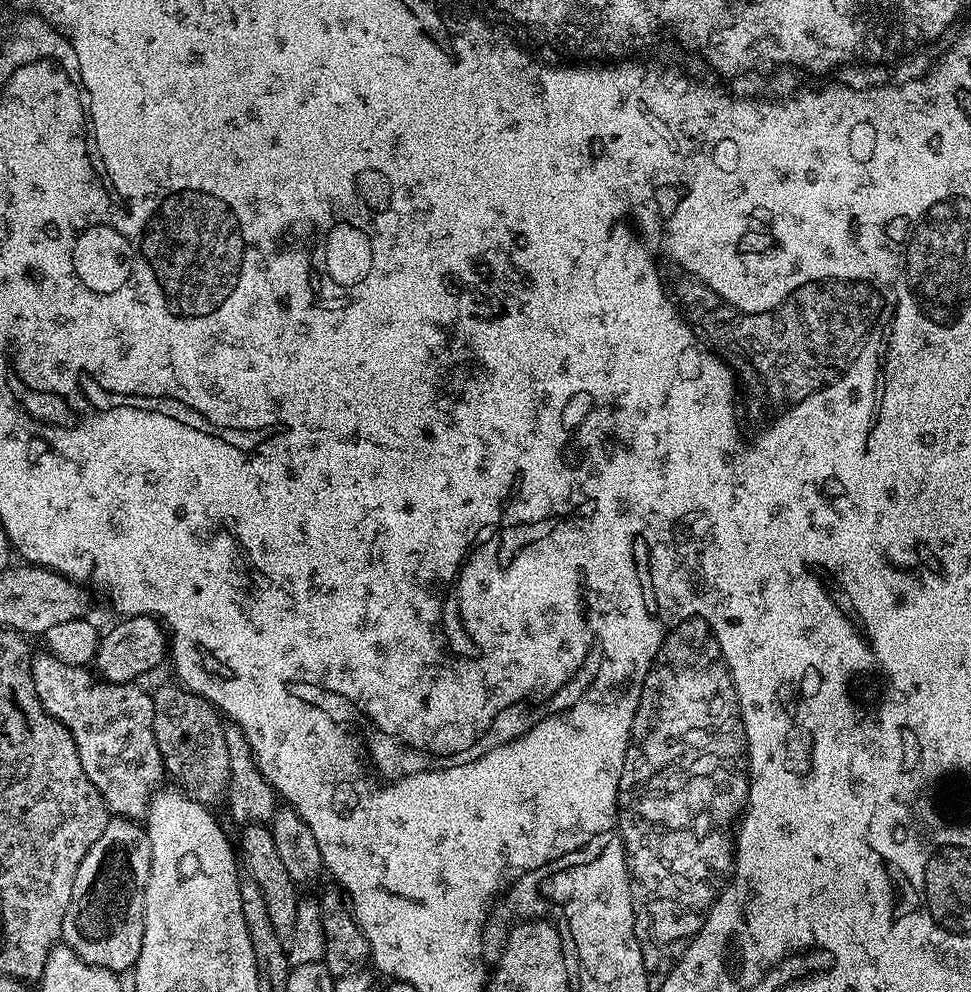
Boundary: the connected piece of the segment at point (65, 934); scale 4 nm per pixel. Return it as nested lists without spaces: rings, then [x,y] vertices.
[[[127,818],[109,819],[106,830],[102,830],[102,838],[90,846],[86,858],[82,858],[82,866],[78,866],[78,874],[74,878],[74,894],[70,894],[70,906],[62,922],[60,934],[63,943],[72,948],[78,958],[117,974],[135,969],[136,959],[142,950],[146,882],[150,878],[151,857],[150,838],[137,821]]]

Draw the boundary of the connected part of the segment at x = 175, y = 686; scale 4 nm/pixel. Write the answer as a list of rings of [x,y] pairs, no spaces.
[[[171,683],[162,685],[152,696],[154,738],[158,742],[160,757],[164,759],[165,773],[171,779],[173,776],[176,779],[174,781],[175,787],[186,793],[194,802],[205,806],[223,805],[230,786],[230,761],[224,737],[225,721],[222,719],[221,713],[217,712],[208,700],[203,700],[198,694],[181,688],[179,683]]]

